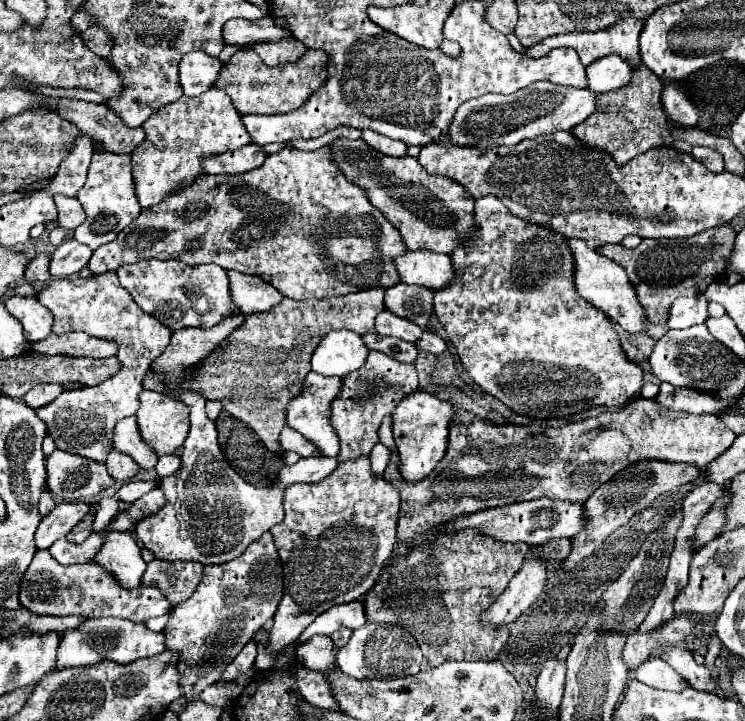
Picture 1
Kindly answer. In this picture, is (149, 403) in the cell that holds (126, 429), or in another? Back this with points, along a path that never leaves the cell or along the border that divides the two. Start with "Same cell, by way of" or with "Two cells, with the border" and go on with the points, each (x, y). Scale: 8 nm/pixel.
Two cells, with the border (136, 416), (138, 429), (141, 433), (142, 439), (145, 440), (146, 445), (149, 445), (150, 449), (154, 450), (154, 453), (157, 454), (159, 458)

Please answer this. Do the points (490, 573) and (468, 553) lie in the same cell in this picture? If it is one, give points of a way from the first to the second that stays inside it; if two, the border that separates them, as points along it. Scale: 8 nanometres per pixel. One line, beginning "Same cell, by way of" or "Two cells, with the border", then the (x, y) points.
Same cell, by way of (478, 567)

